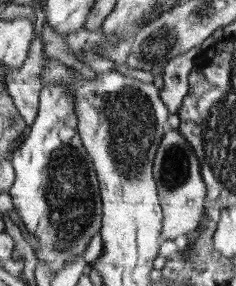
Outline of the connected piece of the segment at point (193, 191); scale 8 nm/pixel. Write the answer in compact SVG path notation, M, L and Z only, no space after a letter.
M168 127L155 158L154 177L164 209L164 225L161 227L163 240L187 236L205 221L203 203L206 203L205 195L208 195L208 189L205 189L201 165L195 157L195 151L183 136L179 129Z

